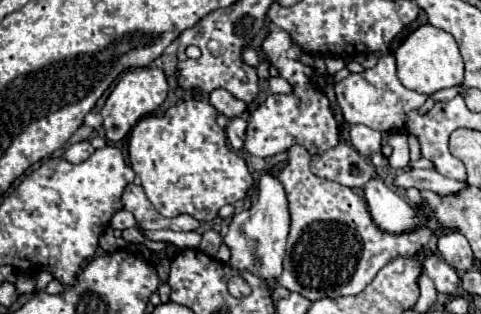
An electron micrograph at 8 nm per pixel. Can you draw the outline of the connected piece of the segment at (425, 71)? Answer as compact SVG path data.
M430 24L416 28L394 52L396 56L396 64L398 64L398 76L400 82L410 88L416 90L420 94L430 96L436 90L442 88L454 88L462 82L464 78L464 62L458 50L458 44L454 40L452 34L434 28Z

